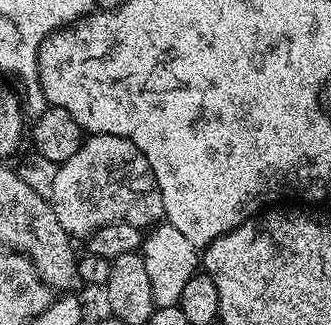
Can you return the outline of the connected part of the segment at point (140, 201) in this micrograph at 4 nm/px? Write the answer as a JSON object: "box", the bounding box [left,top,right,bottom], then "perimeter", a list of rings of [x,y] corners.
{"box":[48,135,164,239],"perimeter":[[[120,135],[87,136],[80,151],[59,164],[48,200],[56,211],[56,219],[60,219],[60,227],[74,239],[89,238],[100,227],[112,223],[153,227],[164,217],[160,187],[148,159],[144,159],[136,143]]]}

